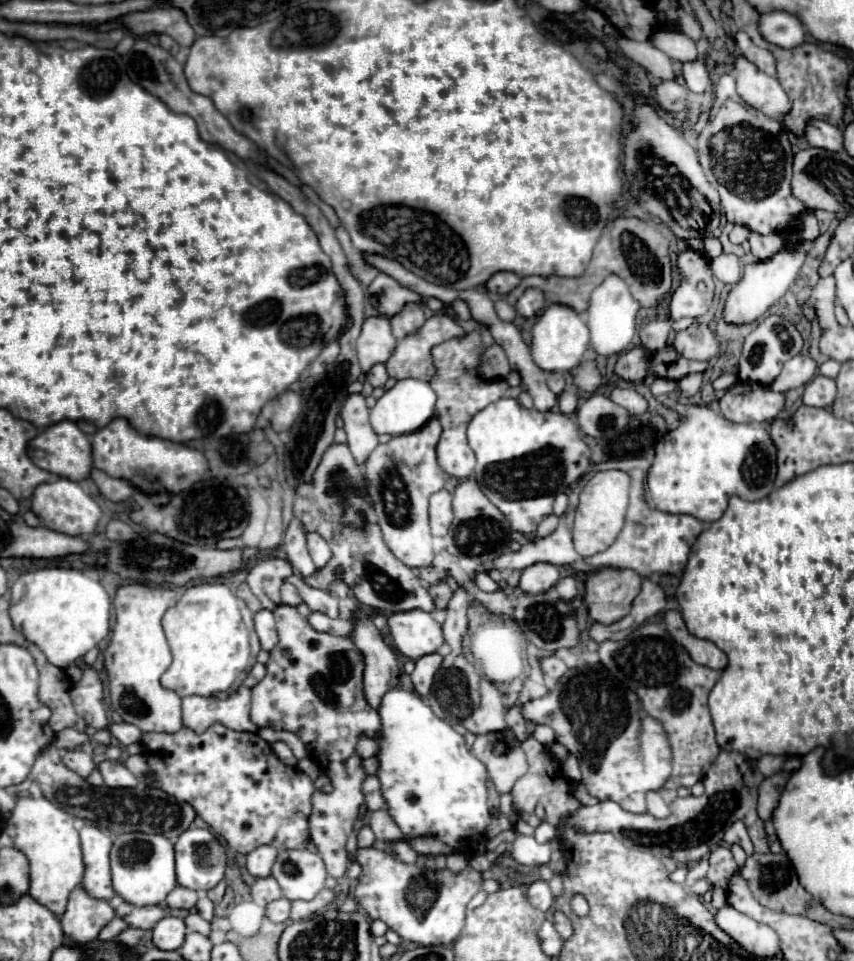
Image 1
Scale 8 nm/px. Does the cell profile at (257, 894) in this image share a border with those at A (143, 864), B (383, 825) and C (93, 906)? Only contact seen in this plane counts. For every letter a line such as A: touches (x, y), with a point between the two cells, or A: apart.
A: apart
B: apart
C: apart

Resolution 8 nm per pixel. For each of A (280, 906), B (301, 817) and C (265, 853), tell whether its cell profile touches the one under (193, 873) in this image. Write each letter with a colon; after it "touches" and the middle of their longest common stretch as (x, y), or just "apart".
A: apart
B: touches (213, 832)
C: apart

